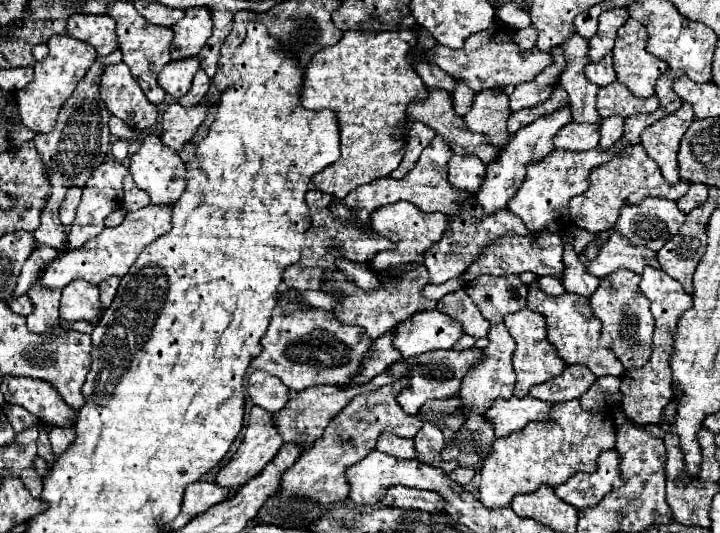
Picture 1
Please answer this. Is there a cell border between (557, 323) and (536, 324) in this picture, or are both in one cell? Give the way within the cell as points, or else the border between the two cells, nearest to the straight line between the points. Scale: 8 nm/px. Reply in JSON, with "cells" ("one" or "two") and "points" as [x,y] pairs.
{"cells":"two","points":[[527,305],[532,310],[544,315],[547,324],[548,340],[550,344],[554,345],[558,354],[567,362],[567,365]]}

